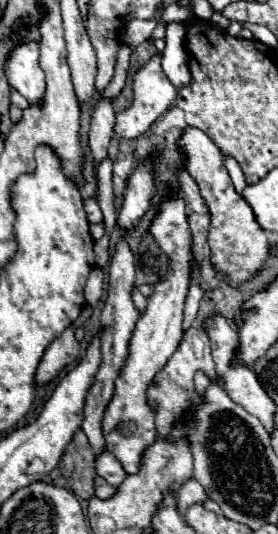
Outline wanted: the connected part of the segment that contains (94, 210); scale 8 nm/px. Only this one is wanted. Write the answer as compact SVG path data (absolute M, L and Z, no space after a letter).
M86 198L84 200L84 210L86 210L86 216L90 222L100 222L102 220L102 212L100 212L100 206L94 198Z

